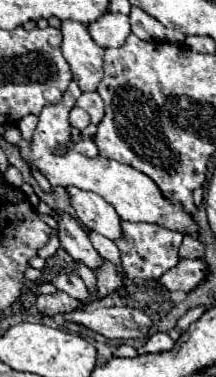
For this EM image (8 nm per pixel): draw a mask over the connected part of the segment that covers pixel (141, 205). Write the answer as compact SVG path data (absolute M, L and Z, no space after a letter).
M72 81L68 85L68 89L64 91L60 103L46 105L42 109L40 121L38 121L38 127L36 127L32 139L30 141L20 139L18 145L16 145L20 155L24 157L24 161L32 169L38 169L52 185L78 187L82 191L92 191L92 193L100 195L104 201L108 201L116 209L116 213L124 221L158 223L158 225L164 225L166 229L174 229L174 231L180 231L180 233L190 233L192 237L196 237L198 227L196 227L194 219L188 217L188 213L184 213L184 209L180 209L180 205L176 205L174 201L168 201L166 197L162 197L158 185L150 177L146 177L144 173L132 169L130 165L118 163L114 159L106 159L106 157L100 157L100 155L98 157L86 157L86 155L80 155L78 151L72 149L68 113L74 107L74 103L80 95L82 95L80 87L76 85L76 81Z

